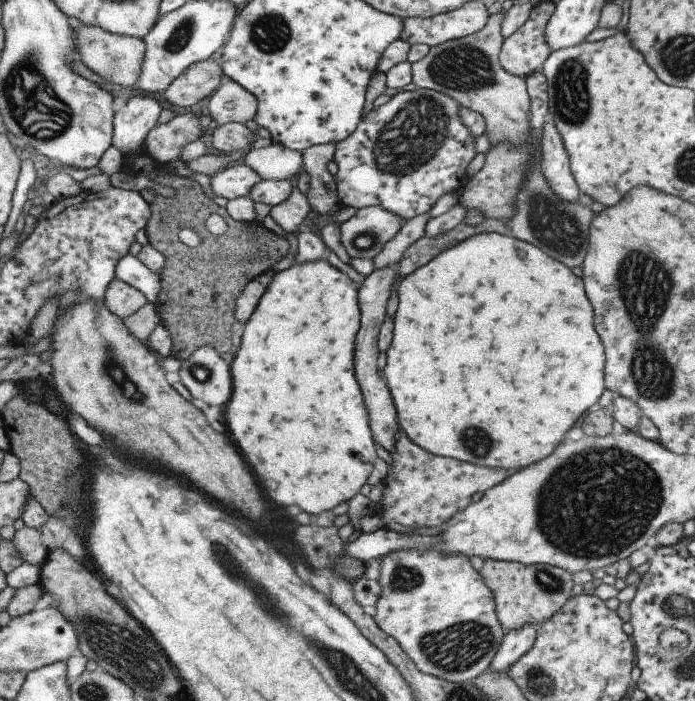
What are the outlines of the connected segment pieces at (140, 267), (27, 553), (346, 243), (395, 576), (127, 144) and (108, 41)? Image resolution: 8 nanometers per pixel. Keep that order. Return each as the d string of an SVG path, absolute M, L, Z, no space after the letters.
M127 254L117 264L117 277L131 286L137 287L147 295L151 303L157 303L161 292L161 276L153 272L139 257Z
M24 524L15 533L15 538L12 541L15 543L15 548L21 554L24 562L43 568L48 560L49 552L43 546L43 534L41 534L41 530L35 530L35 528Z
M383 206L361 208L341 224L341 243L350 258L374 259L405 223L401 214Z
M432 547L425 550L409 548L381 556L382 596L376 605L375 622L401 643L405 652L425 674L462 683L473 681L492 668L507 630L501 626L496 610L496 595L484 576L465 554L447 556Z
M135 95L131 97L127 103L116 112L115 116L115 134L114 146L125 154L131 154L135 150L142 152L144 142L149 136L149 132L153 130L161 120L161 113L163 108L159 102L149 96Z
M75 23L77 32L77 46L81 48L81 60L85 66L89 66L95 74L105 78L110 87L131 88L140 80L144 73L145 58L148 57L148 46L144 39L120 34L113 34L97 26L81 26Z

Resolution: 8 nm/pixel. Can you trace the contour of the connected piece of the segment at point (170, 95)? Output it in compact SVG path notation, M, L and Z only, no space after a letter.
M209 59L184 70L184 73L164 92L164 96L173 106L191 108L203 98L212 96L225 79L220 60Z

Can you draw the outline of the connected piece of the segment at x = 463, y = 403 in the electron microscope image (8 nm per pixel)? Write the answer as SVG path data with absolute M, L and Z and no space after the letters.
M483 233L468 238L453 248L443 251L421 268L401 278L397 286L398 309L394 314L395 338L387 353L385 366L388 382L395 406L398 410L400 428L416 442L433 454L473 462L477 466L521 470L531 466L557 450L563 434L575 424L575 420L603 393L603 347L591 320L593 312L589 300L583 294L583 284L569 268L545 254L541 247L501 233Z

